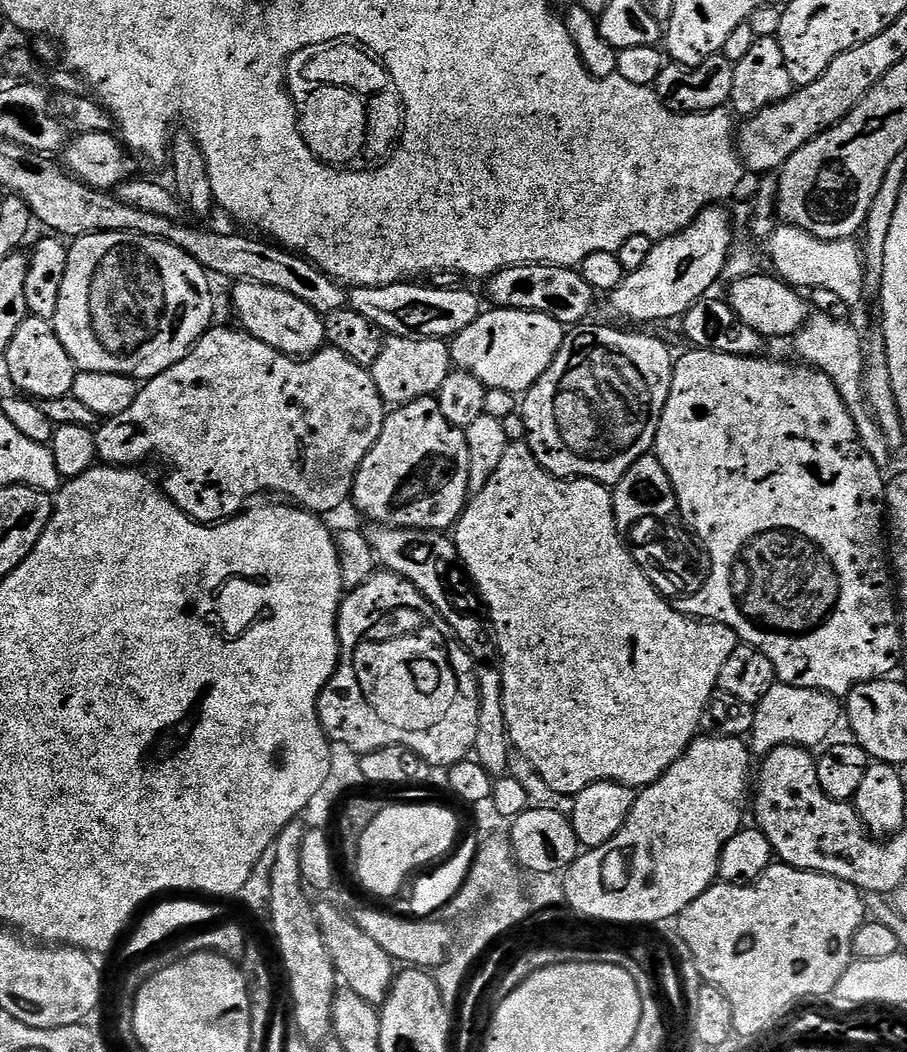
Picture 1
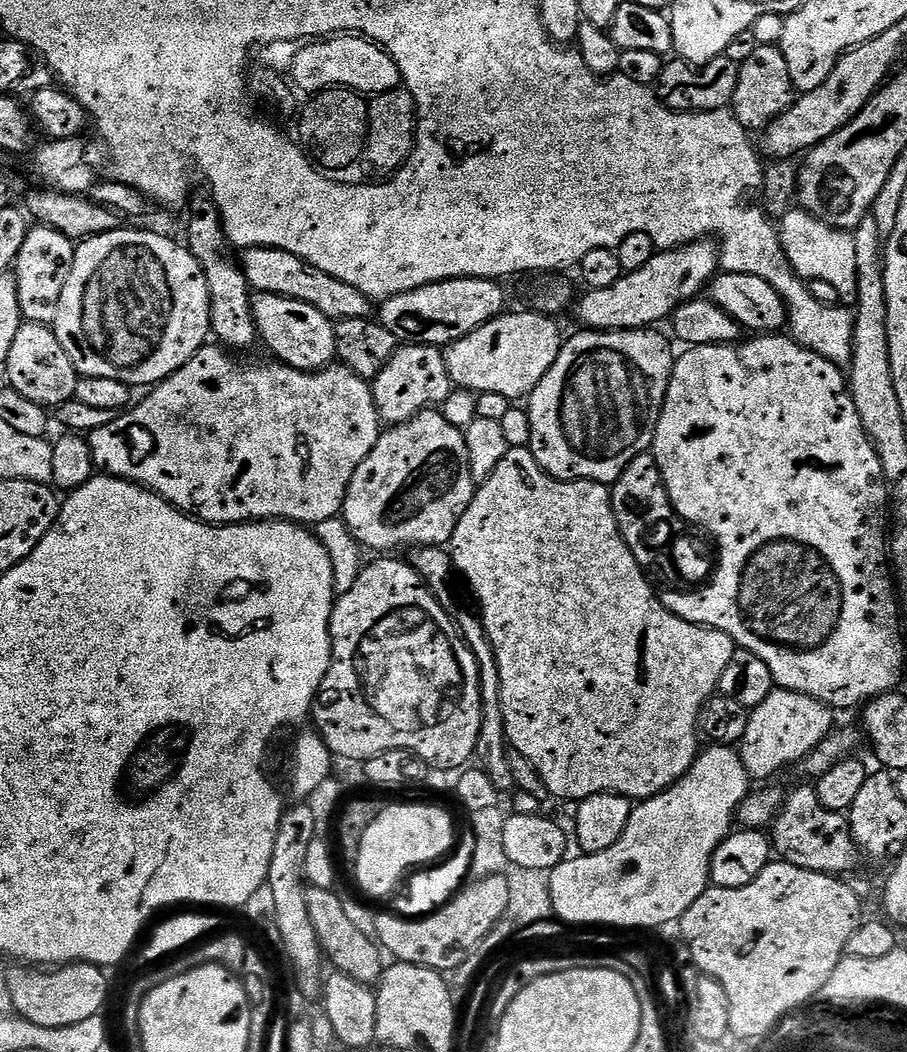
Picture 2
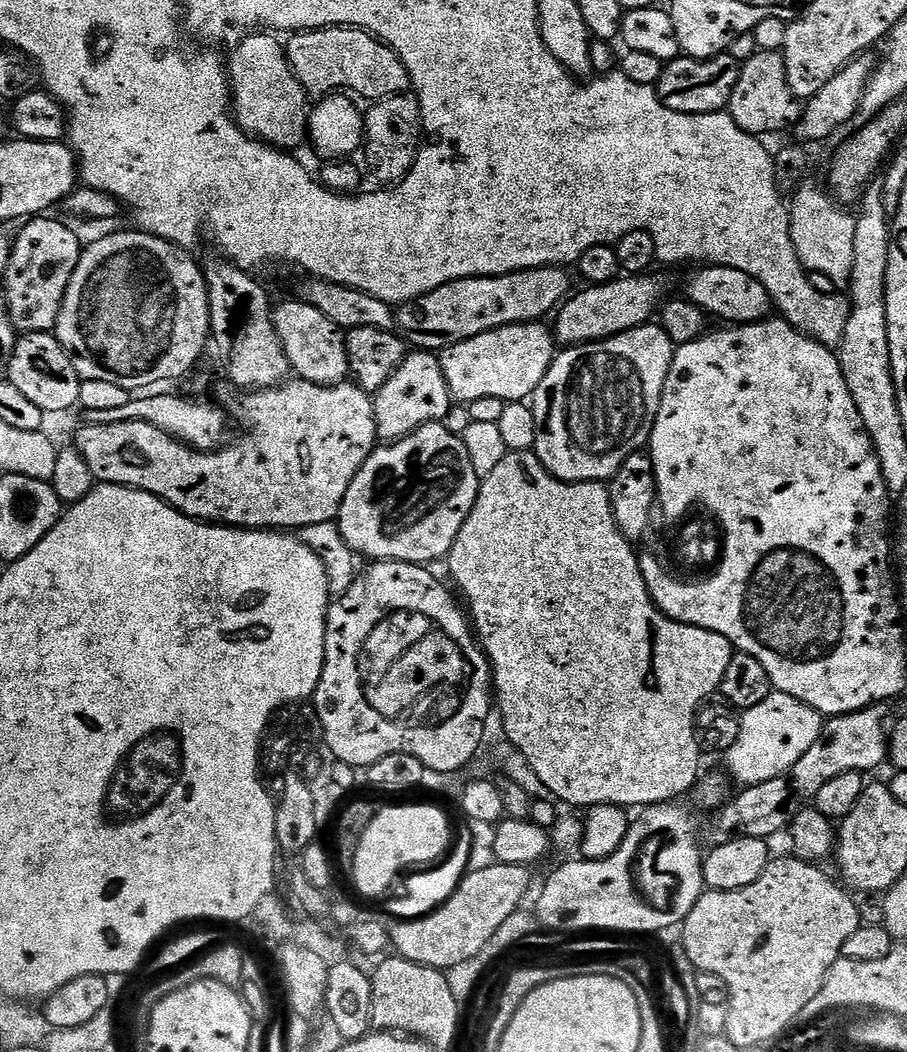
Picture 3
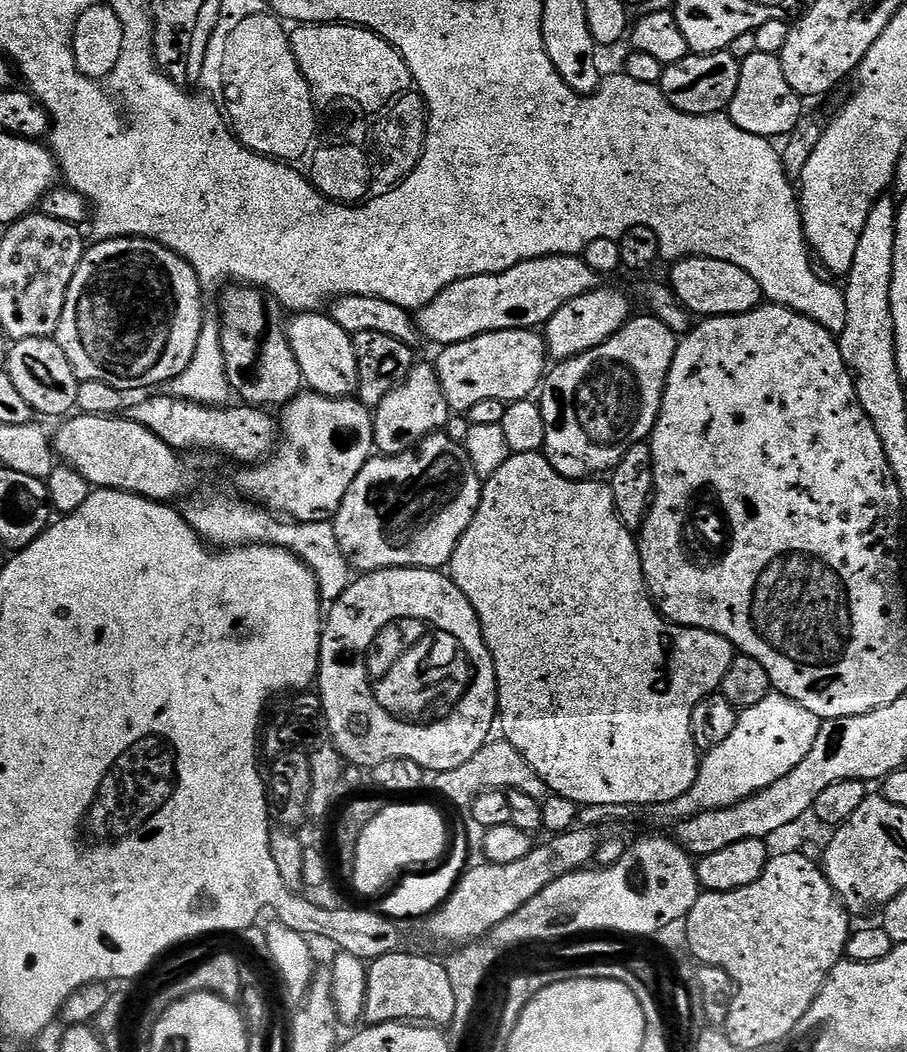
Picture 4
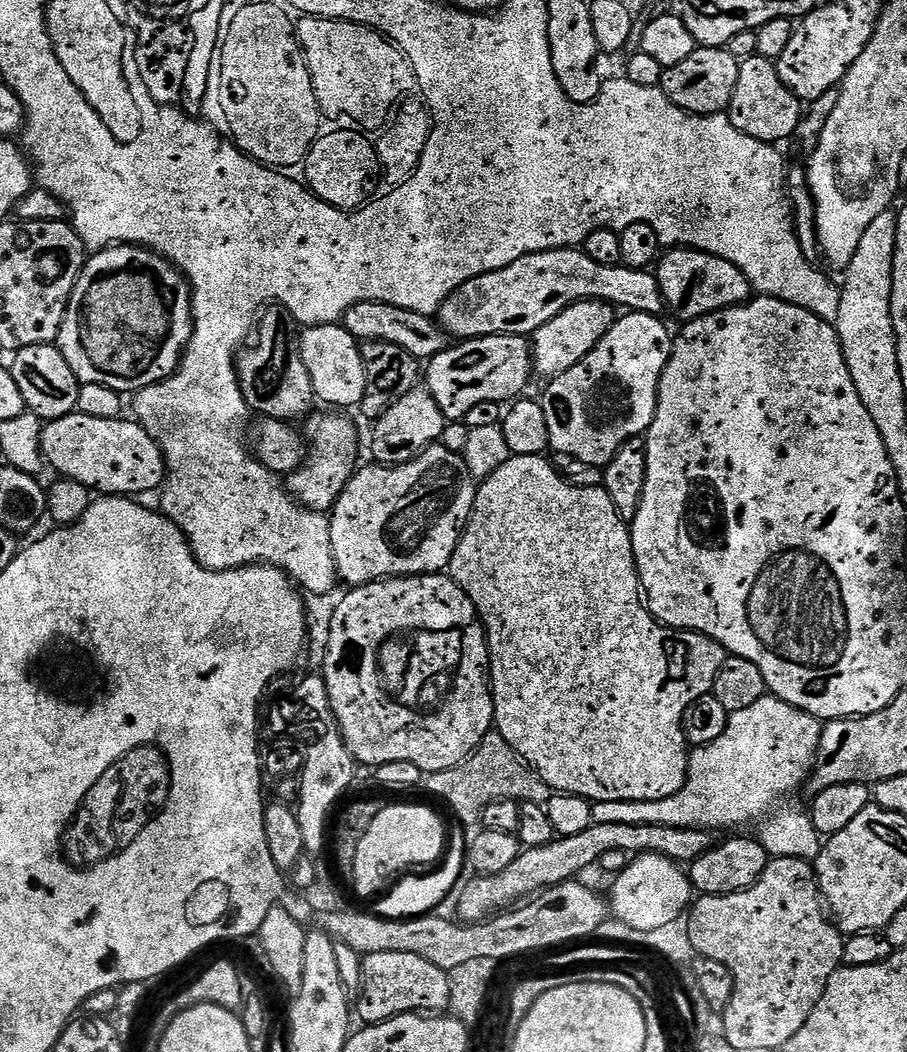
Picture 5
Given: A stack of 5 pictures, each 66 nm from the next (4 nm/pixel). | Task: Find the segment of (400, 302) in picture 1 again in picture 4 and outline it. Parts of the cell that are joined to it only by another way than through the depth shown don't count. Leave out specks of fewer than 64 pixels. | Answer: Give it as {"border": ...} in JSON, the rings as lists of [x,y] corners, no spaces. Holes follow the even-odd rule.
{"border":[[[547,256],[522,262],[496,276],[471,276],[450,285],[415,313],[416,331],[432,344],[447,346],[487,332],[539,329],[563,304],[597,287],[598,277],[580,256]]]}

